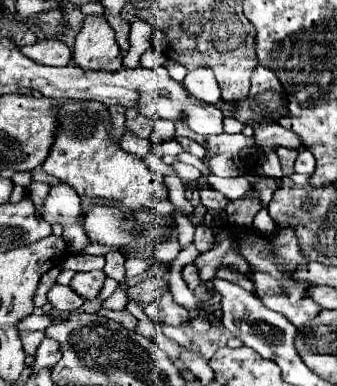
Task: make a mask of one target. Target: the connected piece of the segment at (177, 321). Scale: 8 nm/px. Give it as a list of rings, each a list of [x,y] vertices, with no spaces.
[[[171,294],[161,296],[159,300],[145,306],[145,314],[157,324],[157,326],[175,326],[183,328],[189,322],[189,312],[173,302]]]

